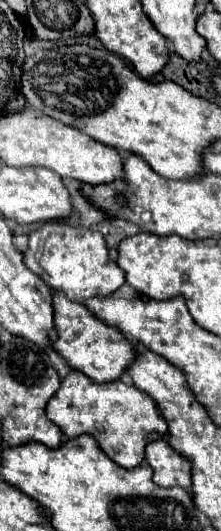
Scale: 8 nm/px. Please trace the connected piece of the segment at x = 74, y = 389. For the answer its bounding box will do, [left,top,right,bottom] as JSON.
[47,371,167,469]

